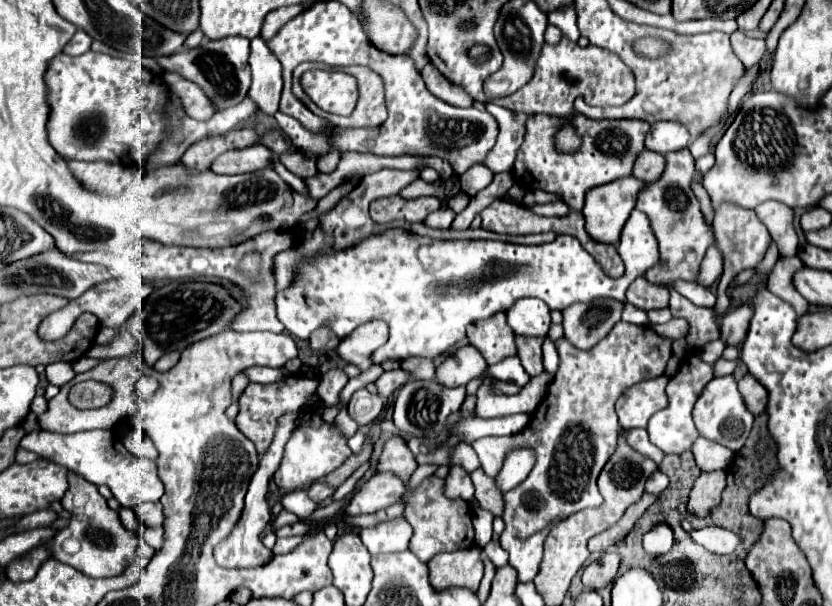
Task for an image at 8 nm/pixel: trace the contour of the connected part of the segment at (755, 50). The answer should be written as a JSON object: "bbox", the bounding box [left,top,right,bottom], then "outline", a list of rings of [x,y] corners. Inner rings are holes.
{"bbox":[732,32,766,68],"outline":[[[734,32],[732,36],[732,50],[734,54],[740,58],[740,62],[746,66],[746,68],[752,68],[754,64],[758,64],[766,52],[766,44],[764,40],[758,40],[758,38],[748,38],[744,36],[742,32]]]}

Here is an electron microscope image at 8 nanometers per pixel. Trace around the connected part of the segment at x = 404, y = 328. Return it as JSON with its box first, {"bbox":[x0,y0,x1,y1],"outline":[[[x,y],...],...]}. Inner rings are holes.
{"bbox":[276,210,658,364],"outline":[[[634,210],[622,228],[618,252],[626,264],[626,272],[620,278],[604,274],[600,264],[582,248],[578,238],[568,234],[556,236],[556,240],[540,246],[522,246],[500,240],[434,240],[428,236],[412,234],[404,228],[388,228],[380,234],[372,234],[356,246],[342,252],[304,258],[296,264],[294,282],[276,294],[278,318],[284,328],[298,336],[308,338],[314,330],[328,326],[338,340],[344,340],[356,326],[380,318],[390,326],[390,340],[378,348],[370,358],[374,364],[386,358],[404,360],[408,356],[424,356],[436,360],[448,354],[458,340],[466,336],[468,322],[476,322],[492,316],[496,310],[506,312],[518,298],[534,296],[544,300],[550,310],[564,310],[574,302],[588,302],[594,298],[624,300],[624,292],[632,280],[642,276],[658,262],[656,238],[652,236],[648,218],[640,210]]]}

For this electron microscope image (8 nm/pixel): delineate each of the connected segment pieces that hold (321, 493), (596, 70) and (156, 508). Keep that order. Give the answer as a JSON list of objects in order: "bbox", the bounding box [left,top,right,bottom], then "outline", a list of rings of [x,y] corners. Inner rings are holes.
[{"bbox":[308,484,334,502],"outline":[[[312,484],[312,486],[308,488],[308,496],[310,496],[310,500],[314,500],[314,502],[326,500],[332,492],[334,492],[334,490],[332,490],[330,486],[326,486],[326,484]]]},{"bbox":[492,40,634,153],"outline":[[[560,40],[556,46],[544,44],[542,56],[536,62],[534,78],[524,86],[524,94],[512,94],[502,100],[492,100],[494,104],[508,108],[512,112],[526,112],[526,114],[548,114],[556,118],[564,118],[564,126],[554,136],[555,145],[559,152],[575,153],[580,146],[580,136],[572,126],[572,118],[576,116],[572,102],[584,96],[586,104],[590,106],[620,106],[626,104],[634,96],[634,76],[622,60],[598,46],[580,48],[576,42]]]},{"bbox":[134,502,162,528],"outline":[[[148,502],[148,504],[138,504],[134,508],[136,518],[146,524],[146,526],[154,526],[160,528],[162,526],[162,504],[160,502]]]}]

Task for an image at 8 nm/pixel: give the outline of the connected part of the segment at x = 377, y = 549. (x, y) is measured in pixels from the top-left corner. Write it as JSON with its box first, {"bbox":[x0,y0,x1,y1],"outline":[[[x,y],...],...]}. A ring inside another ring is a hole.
{"bbox":[360,516,412,556],"outline":[[[404,516],[384,520],[374,528],[360,530],[360,538],[372,556],[408,550],[410,536],[412,536],[412,526],[408,524],[408,520],[404,520]]]}

